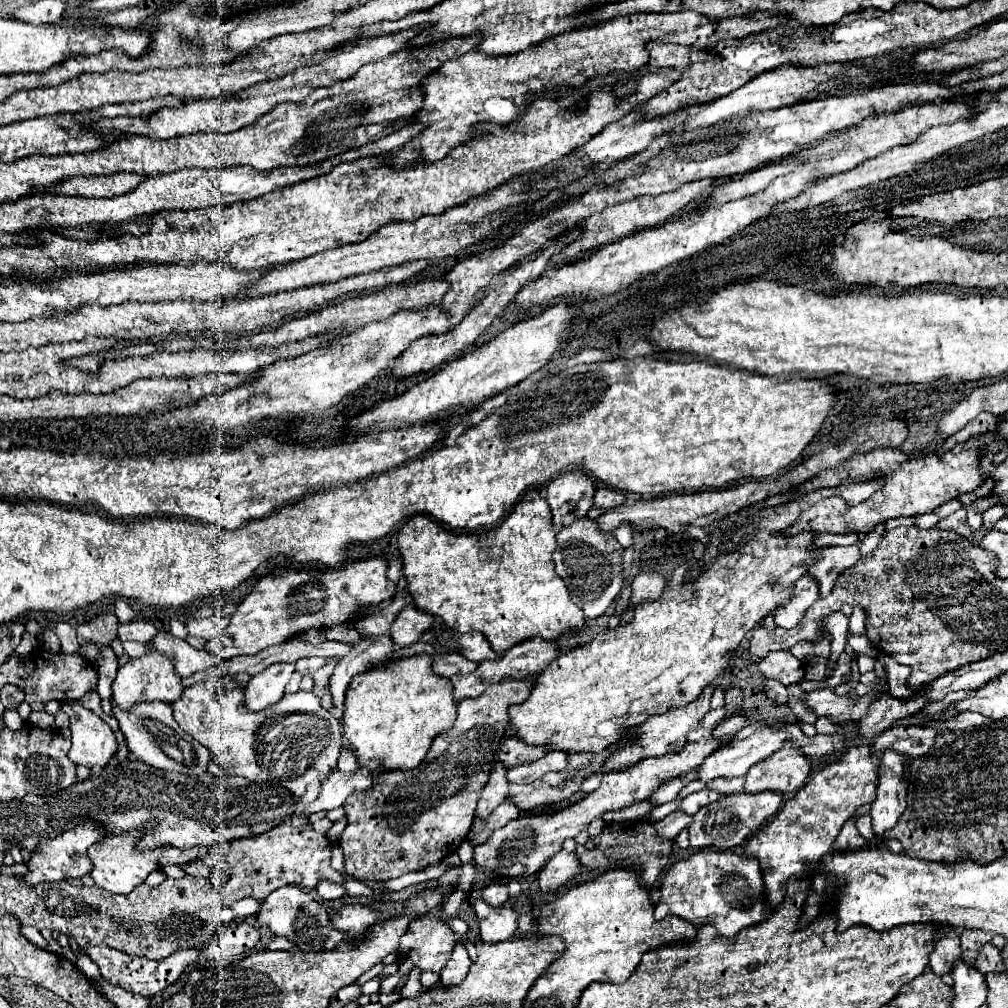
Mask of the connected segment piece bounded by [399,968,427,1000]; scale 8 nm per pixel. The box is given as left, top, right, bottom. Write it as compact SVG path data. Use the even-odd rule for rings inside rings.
M413 968L409 973L409 980L407 980L407 984L399 990L399 998L409 998L409 1000L417 1000L427 988L423 988L421 984L419 984L419 974L422 974L419 968Z

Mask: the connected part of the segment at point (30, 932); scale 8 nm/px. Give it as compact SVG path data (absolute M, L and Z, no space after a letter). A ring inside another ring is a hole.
M23 926L21 927L21 933L28 941L30 941L32 944L35 944L35 946L45 948L45 938L39 934L39 930L35 930L35 927Z

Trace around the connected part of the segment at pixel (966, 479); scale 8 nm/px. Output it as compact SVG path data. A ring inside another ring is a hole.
M985 434L985 442L983 440L967 440L965 444L957 444L955 448L945 452L943 458L937 458L935 451L914 456L908 452L901 452L897 448L879 448L879 450L873 450L867 454L855 454L841 468L829 470L827 472L829 478L821 486L837 486L845 478L857 476L863 470L871 468L871 470L863 472L865 476L871 476L871 472L879 474L879 490L871 496L871 500L865 500L859 506L847 506L847 502L843 498L825 498L825 500L813 504L809 510L805 510L801 514L801 518L785 530L785 534L797 534L797 532L869 534L875 528L875 524L885 522L889 518L915 516L915 514L931 512L937 506L941 506L941 504L945 504L945 502L949 502L961 494L975 490L985 480L983 474L979 472L981 448L989 448L991 452L997 452L997 450L1001 450L1001 442L997 436ZM914 457L919 458L919 460L909 460ZM897 464L899 464L899 468L897 468ZM873 468L877 468L877 470L873 470Z

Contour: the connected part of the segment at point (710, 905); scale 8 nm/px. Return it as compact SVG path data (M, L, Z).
M699 850L699 852L691 854L687 860L675 862L665 872L659 894L661 894L661 898L655 904L655 920L661 920L661 918L673 914L673 916L679 916L679 918L691 922L693 926L711 924L721 936L735 936L739 930L743 930L755 922L761 922L763 918L767 918L771 914L771 908L765 904L765 888L763 888L763 880L761 880L759 862L755 858L737 856L731 850L725 850L725 852Z

